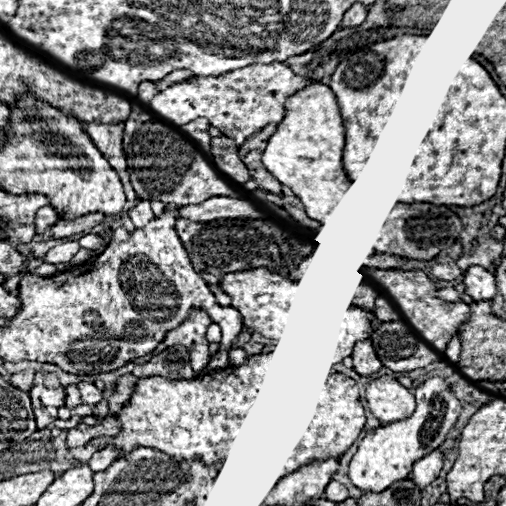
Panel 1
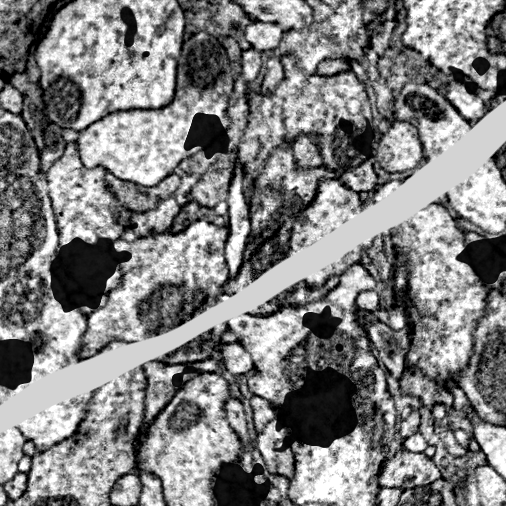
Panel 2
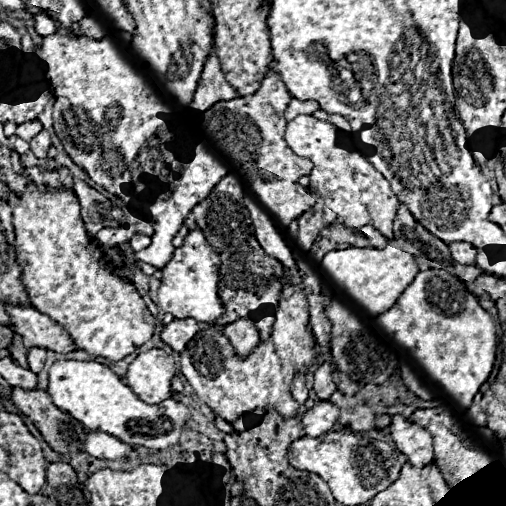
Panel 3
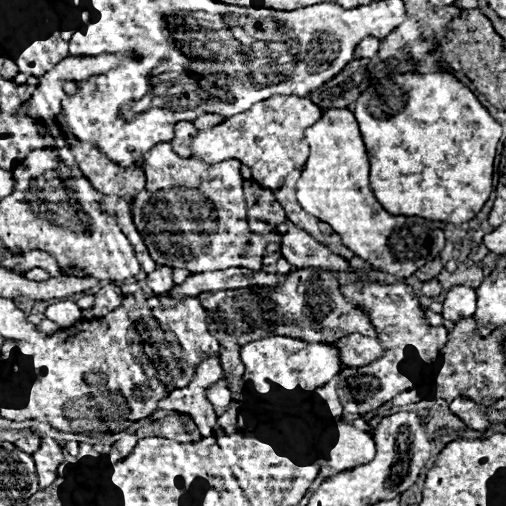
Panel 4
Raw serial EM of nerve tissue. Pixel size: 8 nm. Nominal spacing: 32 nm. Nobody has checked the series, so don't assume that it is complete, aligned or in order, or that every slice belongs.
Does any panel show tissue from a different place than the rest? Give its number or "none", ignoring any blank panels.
none

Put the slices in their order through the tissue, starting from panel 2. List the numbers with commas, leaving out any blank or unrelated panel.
2, 3, 1, 4

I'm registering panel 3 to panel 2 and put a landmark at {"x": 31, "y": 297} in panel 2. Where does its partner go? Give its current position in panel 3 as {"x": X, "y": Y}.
{"x": 349, "y": 82}

